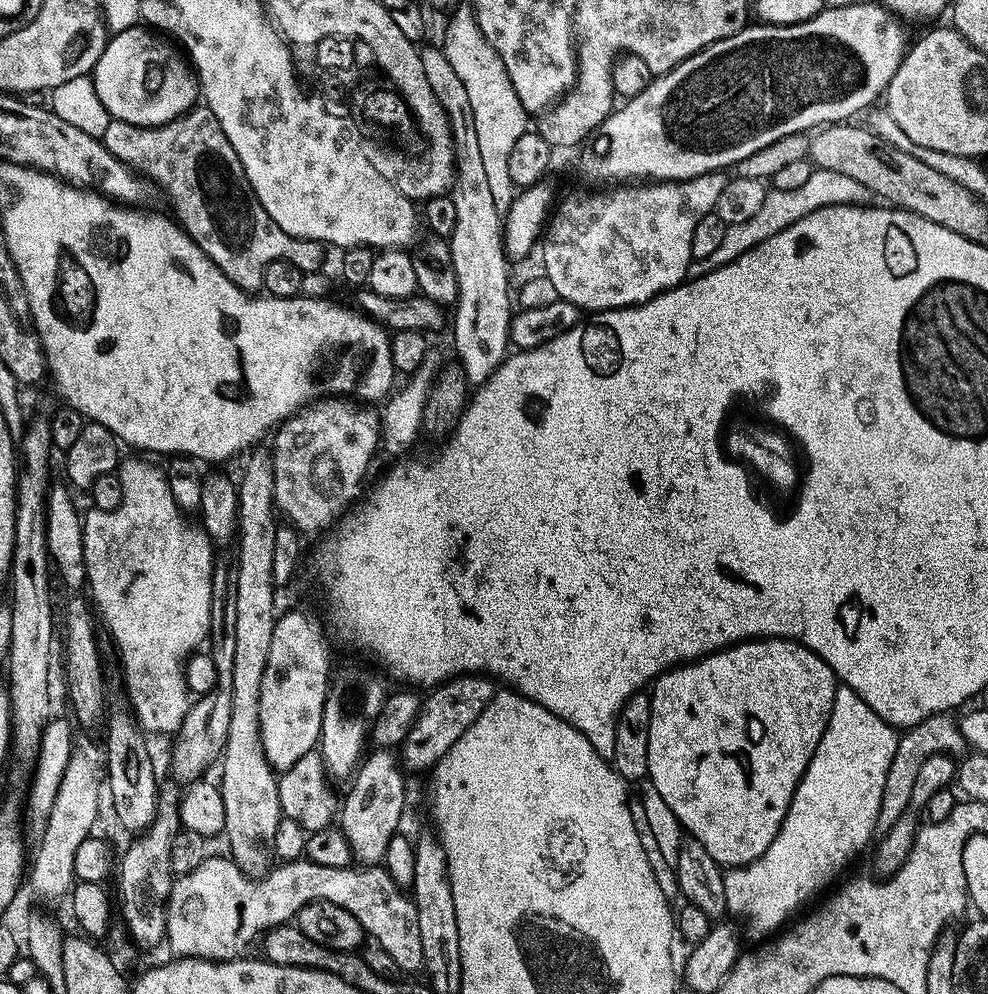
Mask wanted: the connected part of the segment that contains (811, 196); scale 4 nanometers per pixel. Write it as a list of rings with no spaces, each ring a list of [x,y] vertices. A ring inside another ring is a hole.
[[[817,167],[810,174],[810,178],[800,188],[795,190],[778,190],[772,188],[762,201],[762,207],[754,213],[747,222],[729,224],[726,235],[717,249],[710,254],[710,258],[693,260],[688,267],[689,277],[710,274],[720,266],[726,266],[726,262],[734,262],[746,250],[750,250],[758,242],[778,234],[778,230],[786,230],[786,226],[794,226],[798,218],[806,218],[806,214],[814,214],[814,210],[822,210],[826,206],[838,206],[839,204],[859,204],[861,206],[869,203],[870,193],[866,186],[860,182],[852,181],[834,170],[822,169]]]

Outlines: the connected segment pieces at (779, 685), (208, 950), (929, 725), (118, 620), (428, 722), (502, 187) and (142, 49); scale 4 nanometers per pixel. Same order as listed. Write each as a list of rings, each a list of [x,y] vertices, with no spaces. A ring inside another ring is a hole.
[[[765,638],[762,640],[745,640],[739,644],[731,644],[721,652],[711,652],[700,660],[670,668],[656,677],[650,688],[652,713],[650,714],[650,746],[648,747],[648,775],[661,794],[662,800],[673,811],[685,833],[692,835],[702,846],[706,846],[706,854],[714,858],[714,862],[729,868],[743,868],[745,864],[754,862],[762,854],[766,854],[766,846],[774,842],[782,822],[786,818],[786,810],[796,793],[798,782],[806,774],[806,766],[810,766],[810,758],[814,758],[814,750],[818,742],[822,742],[822,734],[830,722],[830,714],[834,706],[834,694],[838,687],[836,675],[806,646],[797,640],[778,640]]]
[[[209,855],[200,866],[181,875],[172,881],[172,892],[168,895],[166,909],[166,944],[172,947],[177,957],[193,956],[199,960],[234,960],[245,955],[244,952],[252,944],[252,939],[259,937],[277,924],[295,921],[298,910],[315,900],[334,902],[334,906],[342,906],[342,910],[350,910],[354,918],[364,927],[365,933],[375,943],[386,950],[401,973],[416,974],[424,966],[422,958],[422,938],[418,938],[418,914],[409,893],[394,882],[383,866],[349,866],[335,868],[320,866],[315,862],[301,858],[294,861],[277,863],[268,869],[263,876],[253,878],[247,876],[241,868],[227,855]]]
[[[948,714],[931,716],[926,718],[921,724],[907,729],[897,739],[894,758],[890,762],[890,770],[886,774],[886,786],[882,794],[882,806],[880,807],[879,827],[887,830],[901,819],[904,811],[909,811],[912,802],[912,791],[914,790],[914,778],[918,775],[918,770],[930,754],[946,752],[949,754],[963,753],[966,745],[960,733],[957,721],[951,720],[953,717]]]
[[[127,460],[118,468],[120,481],[124,484],[120,505],[109,512],[93,506],[82,516],[86,588],[92,591],[91,603],[100,607],[100,616],[120,651],[124,684],[128,687],[124,688],[144,711],[143,727],[175,734],[179,732],[190,707],[188,682],[184,679],[186,661],[197,651],[195,648],[199,644],[201,647],[208,639],[213,606],[214,545],[203,527],[188,528],[184,521],[185,513],[175,504],[168,478],[160,468],[156,469],[144,460]]]
[[[465,674],[453,676],[431,689],[429,696],[423,697],[420,712],[416,716],[414,726],[410,726],[410,734],[406,734],[404,743],[399,745],[398,760],[409,773],[435,769],[440,759],[448,753],[450,746],[474,726],[474,718],[486,710],[488,703],[494,699],[498,691],[497,685],[484,674]]]
[[[475,22],[450,25],[444,32],[442,47],[450,66],[454,66],[466,95],[470,97],[474,131],[478,134],[478,151],[482,154],[482,166],[486,170],[494,206],[498,206],[501,214],[507,213],[508,207],[518,195],[516,185],[510,182],[510,153],[514,142],[518,142],[518,138],[529,131],[529,113],[518,102],[518,94],[514,94],[514,86],[506,74],[506,66],[502,66],[502,58],[498,58]]]
[[[144,26],[115,33],[92,69],[94,90],[111,119],[138,126],[165,124],[197,103],[198,81],[185,53],[175,43],[167,44],[155,35],[159,36]]]

